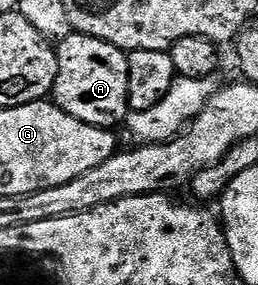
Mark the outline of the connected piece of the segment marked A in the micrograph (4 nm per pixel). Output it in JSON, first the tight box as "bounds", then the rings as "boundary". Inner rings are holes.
{"bounds":[53,33,129,129],"boundary":[[[73,33],[58,40],[57,81],[53,92],[53,102],[65,113],[77,117],[94,127],[115,129],[129,114],[127,94],[129,93],[128,52],[109,45],[97,37]]]}

